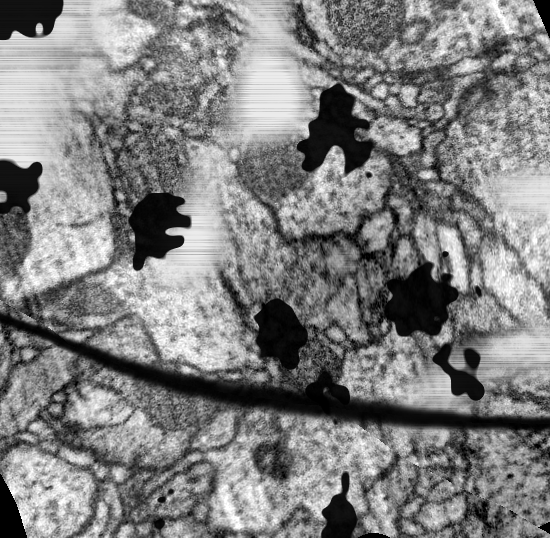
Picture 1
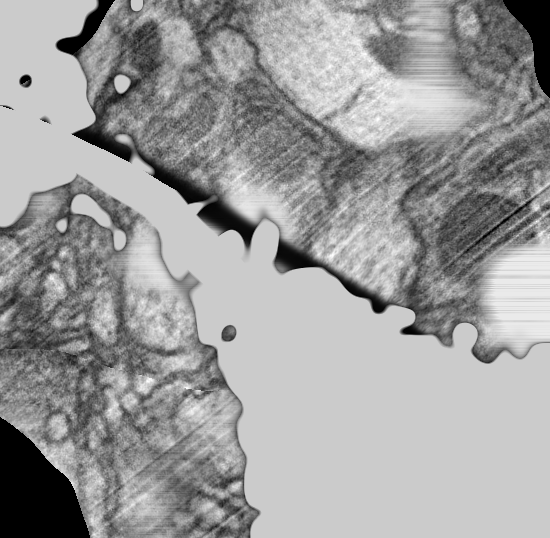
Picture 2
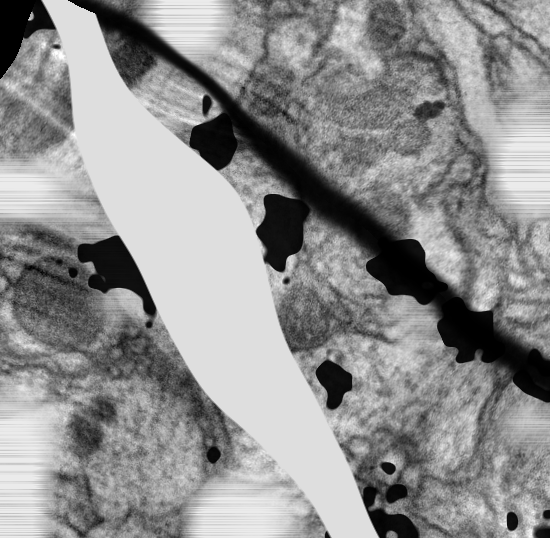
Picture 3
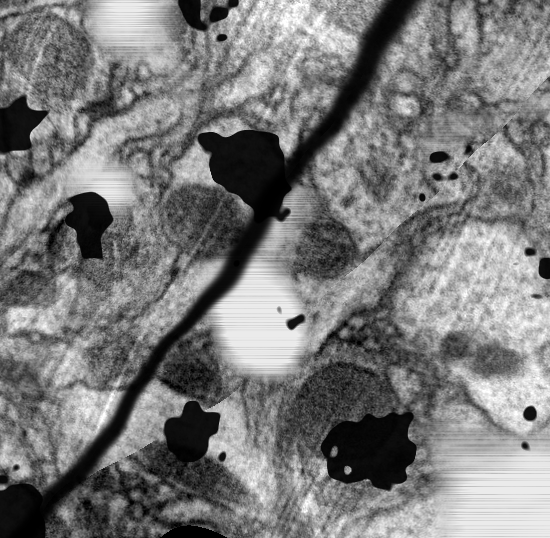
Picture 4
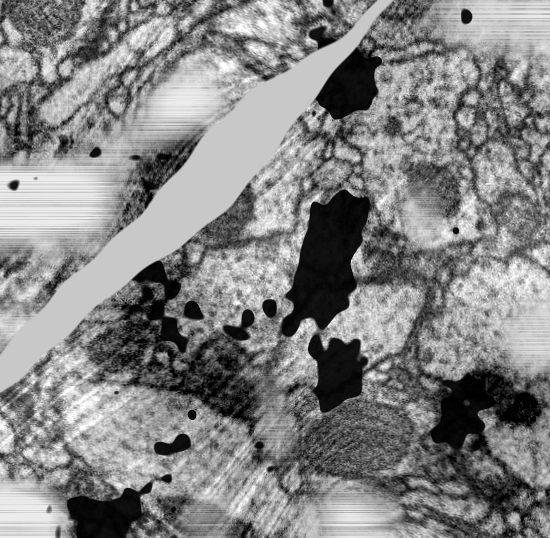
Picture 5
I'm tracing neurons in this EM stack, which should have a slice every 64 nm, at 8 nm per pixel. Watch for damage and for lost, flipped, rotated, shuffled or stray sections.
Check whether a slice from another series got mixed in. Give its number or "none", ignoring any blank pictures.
none

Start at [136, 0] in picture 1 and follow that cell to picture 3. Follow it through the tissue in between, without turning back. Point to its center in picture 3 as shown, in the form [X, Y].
[366, 29]

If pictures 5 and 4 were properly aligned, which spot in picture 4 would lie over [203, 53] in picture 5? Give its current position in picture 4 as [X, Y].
[215, 125]

